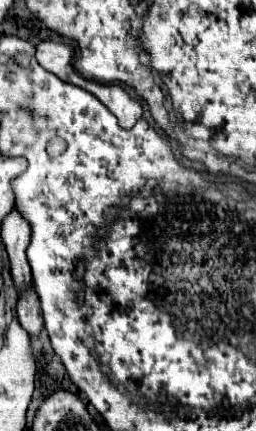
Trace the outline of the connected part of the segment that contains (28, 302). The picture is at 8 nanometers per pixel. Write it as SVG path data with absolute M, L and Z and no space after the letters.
M27 290L19 296L21 300L17 302L17 318L19 318L19 324L27 330L27 334L31 338L37 338L43 330L43 318L41 318L41 308L39 308L39 300L37 300L37 294L35 290Z

